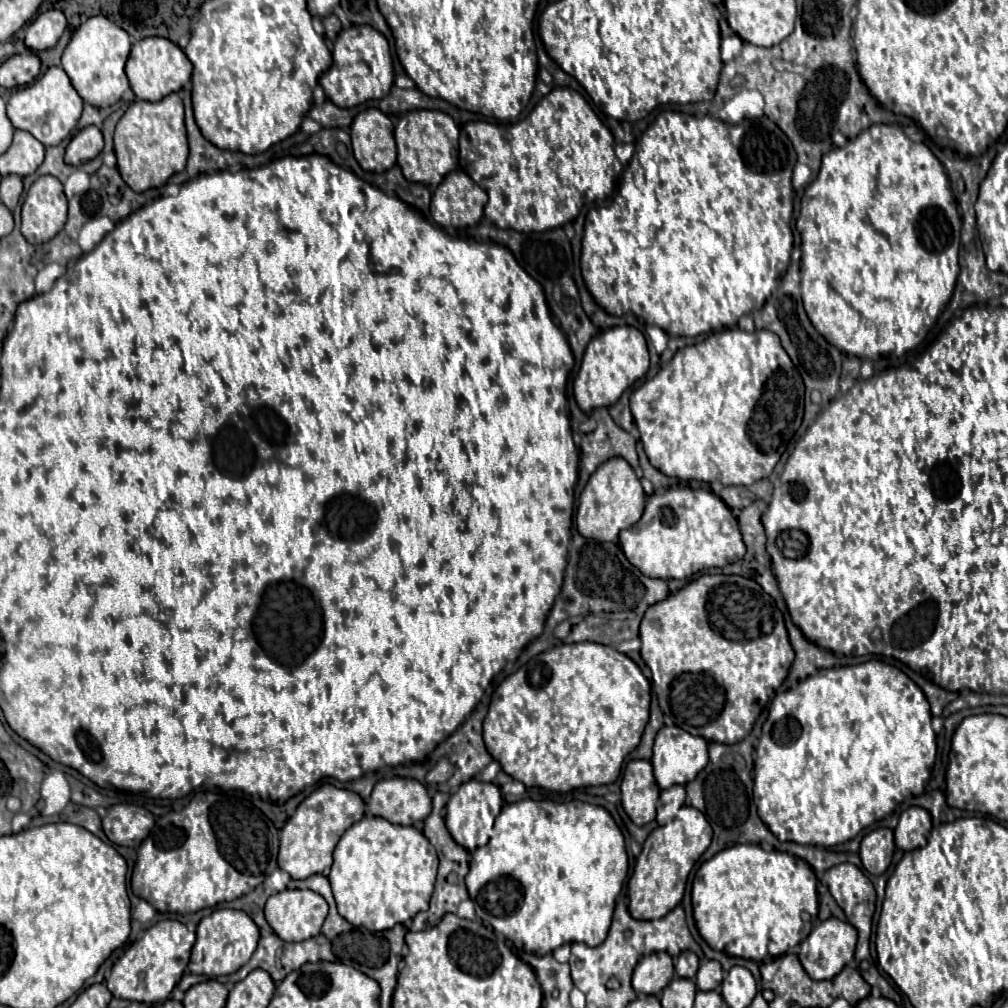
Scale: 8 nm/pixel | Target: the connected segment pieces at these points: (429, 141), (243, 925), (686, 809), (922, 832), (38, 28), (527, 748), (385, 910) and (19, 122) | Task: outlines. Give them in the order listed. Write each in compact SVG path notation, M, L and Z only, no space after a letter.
M412 110L400 118L394 130L397 164L410 182L436 188L444 176L458 166L458 139L460 129L456 122L438 110Z
M214 910L210 916L202 918L196 928L196 944L190 956L190 972L204 976L226 976L244 966L256 950L260 938L260 930L254 920L242 910Z
M682 806L672 822L658 826L650 832L642 846L642 854L636 860L634 874L628 880L628 898L630 914L636 920L656 920L668 914L684 896L686 880L698 858L710 846L712 828L704 814L692 806Z
M912 806L906 812L902 812L898 820L898 826L894 830L896 846L902 850L914 850L926 846L930 830L932 830L932 818L928 810L920 806Z
M46 10L26 26L24 42L30 50L46 50L60 40L64 30L66 16L60 10Z
M596 642L562 644L562 646L556 646L552 650L538 654L528 664L524 664L514 674L510 674L498 686L498 690L492 696L488 714L484 718L484 742L486 742L486 748L492 754L492 758L500 762L502 770L506 774L510 774L514 780L520 780L524 786L536 786L536 788L546 788L546 790L554 790L554 792L568 792L568 790L574 790L580 786L600 786L600 784L616 782L620 777L624 758L640 742L640 736L648 722L648 710L650 710L650 680L642 674L642 670L626 654L614 650L612 646L604 646L604 644L596 644Z
M364 816L360 822L352 824L340 838L334 850L334 864L328 878L332 878L332 892L342 918L354 926L364 926L368 930L390 930L394 924L404 924L418 912L428 910L428 902L434 890L438 870L438 856L428 838L414 826L396 826L380 816Z
M52 66L36 82L14 90L6 108L8 108L8 118L14 128L30 132L44 146L56 146L76 126L76 122L82 114L82 98L74 90L70 76L62 68Z

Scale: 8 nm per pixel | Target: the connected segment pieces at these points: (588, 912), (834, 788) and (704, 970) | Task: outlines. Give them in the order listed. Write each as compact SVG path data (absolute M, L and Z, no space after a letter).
M518 800L504 804L494 822L494 836L482 848L472 852L466 888L476 904L476 914L496 932L514 940L522 948L544 956L554 948L572 942L598 946L606 940L616 896L628 876L628 856L624 836L602 806L588 802L552 802L552 800Z
M868 660L856 666L840 666L840 668L820 668L814 676L802 680L796 688L776 694L769 707L769 715L762 726L760 742L756 746L756 760L754 760L754 802L758 808L760 820L770 828L770 832L780 842L796 842L796 844L810 844L810 846L836 846L844 844L862 832L864 826L870 826L876 820L888 816L906 796L922 794L924 784L932 774L932 766L936 760L936 734L930 726L930 704L920 690L902 670L884 664L880 660Z
M708 960L704 964L700 964L698 974L696 974L696 986L700 990L714 990L720 986L724 978L724 970L720 966L718 960Z

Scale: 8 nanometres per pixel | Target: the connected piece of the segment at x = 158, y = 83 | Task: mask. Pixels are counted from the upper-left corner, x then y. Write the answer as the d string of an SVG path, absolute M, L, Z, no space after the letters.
M144 38L136 42L130 50L126 62L126 76L130 80L130 88L140 100L156 102L172 92L178 92L190 82L192 76L192 62L186 58L182 48L172 44L166 38Z

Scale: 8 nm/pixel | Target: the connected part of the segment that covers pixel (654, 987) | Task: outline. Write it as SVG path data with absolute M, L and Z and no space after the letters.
M652 952L644 956L632 974L632 986L642 994L658 994L674 976L672 956L668 952Z

